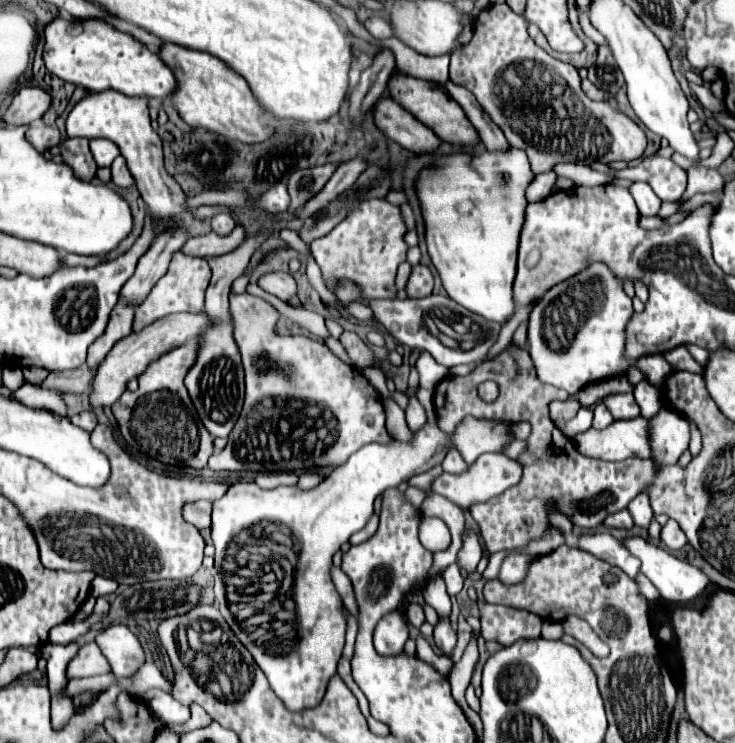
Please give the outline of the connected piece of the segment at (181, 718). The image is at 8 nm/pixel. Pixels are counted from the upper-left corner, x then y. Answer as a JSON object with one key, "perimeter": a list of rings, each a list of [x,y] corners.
{"perimeter":[[[151,690],[145,696],[141,696],[141,700],[145,700],[169,724],[187,722],[189,716],[191,716],[191,712],[189,712],[187,706],[183,706],[177,700],[173,700],[173,696],[167,694],[167,692],[163,692],[163,690]]]}

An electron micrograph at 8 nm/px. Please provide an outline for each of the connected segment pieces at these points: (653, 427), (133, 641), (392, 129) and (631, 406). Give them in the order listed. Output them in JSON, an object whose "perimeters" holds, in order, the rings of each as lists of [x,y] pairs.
{"perimeters":[[[[661,406],[659,412],[649,418],[649,444],[655,468],[677,464],[683,450],[689,448],[687,420],[677,416],[669,406]]],[[[123,624],[105,628],[97,634],[95,642],[109,660],[115,676],[133,676],[145,662],[145,654],[137,636]]],[[[379,98],[379,102],[373,104],[371,112],[375,126],[403,148],[421,154],[433,152],[439,146],[439,138],[433,134],[433,130],[429,130],[417,118],[409,116],[409,112],[391,98]]],[[[609,394],[603,398],[603,404],[609,408],[613,418],[617,418],[617,420],[635,418],[641,414],[633,394]]]]}

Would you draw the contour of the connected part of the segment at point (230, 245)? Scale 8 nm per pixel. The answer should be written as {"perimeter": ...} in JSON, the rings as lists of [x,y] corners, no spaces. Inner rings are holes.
{"perimeter":[[[237,226],[229,236],[217,236],[215,232],[209,232],[209,234],[201,234],[201,236],[187,240],[181,252],[189,254],[189,256],[199,256],[199,258],[223,256],[223,254],[233,252],[233,248],[239,248],[241,240],[245,240],[245,236],[247,236],[247,232],[243,226]]]}

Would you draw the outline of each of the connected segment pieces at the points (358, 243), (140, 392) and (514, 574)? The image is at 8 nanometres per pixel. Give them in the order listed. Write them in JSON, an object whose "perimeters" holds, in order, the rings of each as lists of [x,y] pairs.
{"perimeters":[[[[363,200],[327,236],[313,240],[311,250],[329,290],[333,288],[335,278],[347,278],[359,284],[367,298],[395,298],[397,266],[405,262],[407,254],[403,236],[405,222],[397,206],[385,200]]],[[[189,340],[183,346],[177,346],[173,350],[169,350],[165,356],[157,358],[153,364],[149,364],[143,372],[143,376],[139,376],[139,388],[135,392],[125,392],[121,398],[143,398],[147,394],[159,392],[159,390],[167,390],[171,394],[177,394],[181,404],[191,404],[189,394],[183,386],[183,378],[187,374],[187,370],[191,368],[191,364],[195,362],[197,356],[197,346],[199,340]]],[[[511,554],[505,558],[503,566],[501,566],[501,574],[499,580],[503,580],[505,584],[515,584],[519,580],[525,578],[525,572],[529,568],[529,564],[535,560],[535,556],[523,556],[523,554]]]]}

